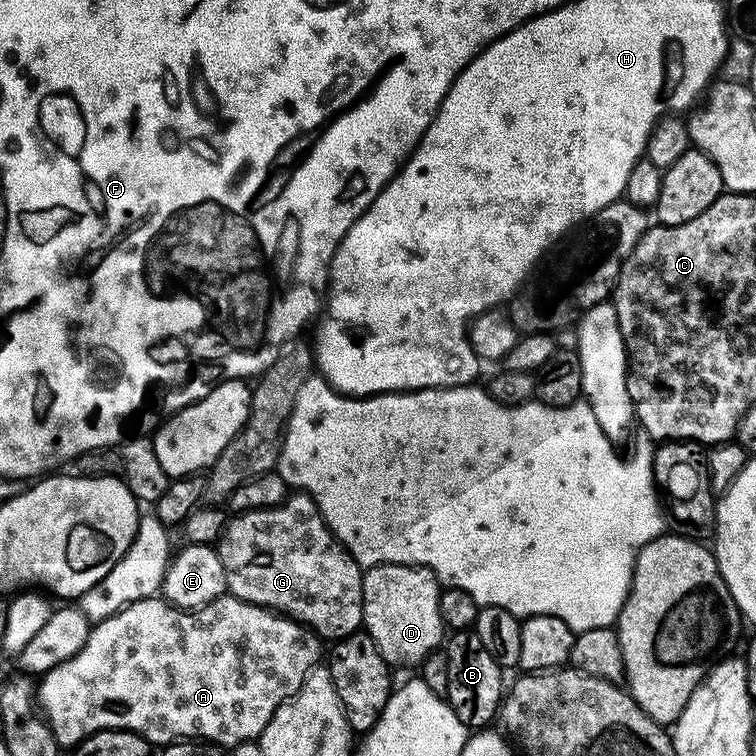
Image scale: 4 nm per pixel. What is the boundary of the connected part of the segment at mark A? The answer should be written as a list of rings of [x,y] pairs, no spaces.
[[[231,594],[215,600],[212,604],[207,604],[199,614],[186,614],[185,609],[175,608],[163,598],[151,598],[135,601],[113,614],[113,616],[97,623],[91,629],[80,652],[76,656],[70,657],[68,661],[64,661],[44,673],[39,681],[38,704],[52,728],[53,734],[56,735],[56,743],[61,746],[75,746],[82,743],[90,734],[107,728],[129,728],[145,736],[153,746],[163,746],[179,742],[185,738],[195,738],[197,741],[214,744],[224,750],[231,750],[240,744],[259,741],[264,736],[264,731],[272,720],[272,715],[277,712],[281,704],[286,703],[287,700],[291,700],[296,695],[296,691],[300,689],[302,682],[308,677],[310,669],[321,663],[322,648],[320,652],[320,647],[322,647],[322,641],[315,632],[304,627],[303,624],[298,624],[295,620],[289,620],[287,616],[281,613],[257,607],[251,609],[252,620],[256,623],[256,628],[244,628],[240,632],[240,640],[228,640],[232,636],[232,632],[228,628],[242,627],[244,615],[247,612],[250,612],[249,605],[245,604],[243,600],[236,599]]]

